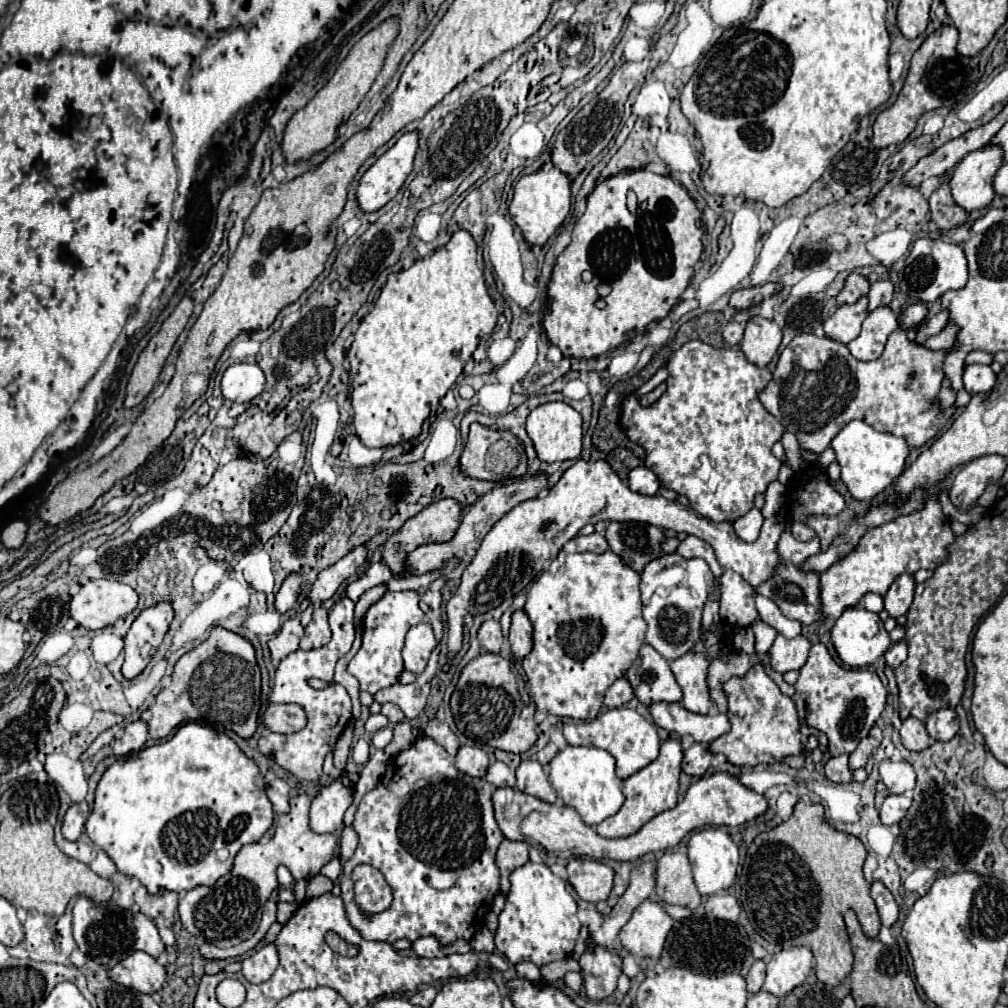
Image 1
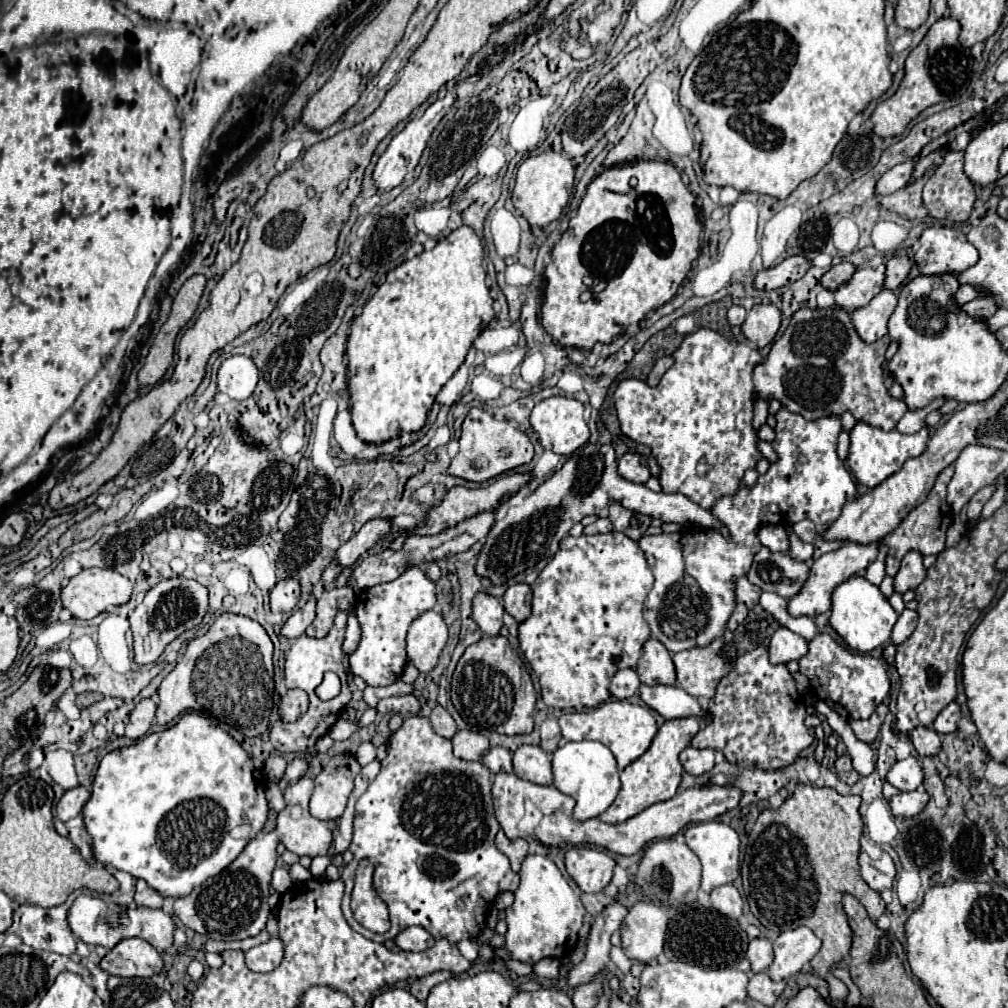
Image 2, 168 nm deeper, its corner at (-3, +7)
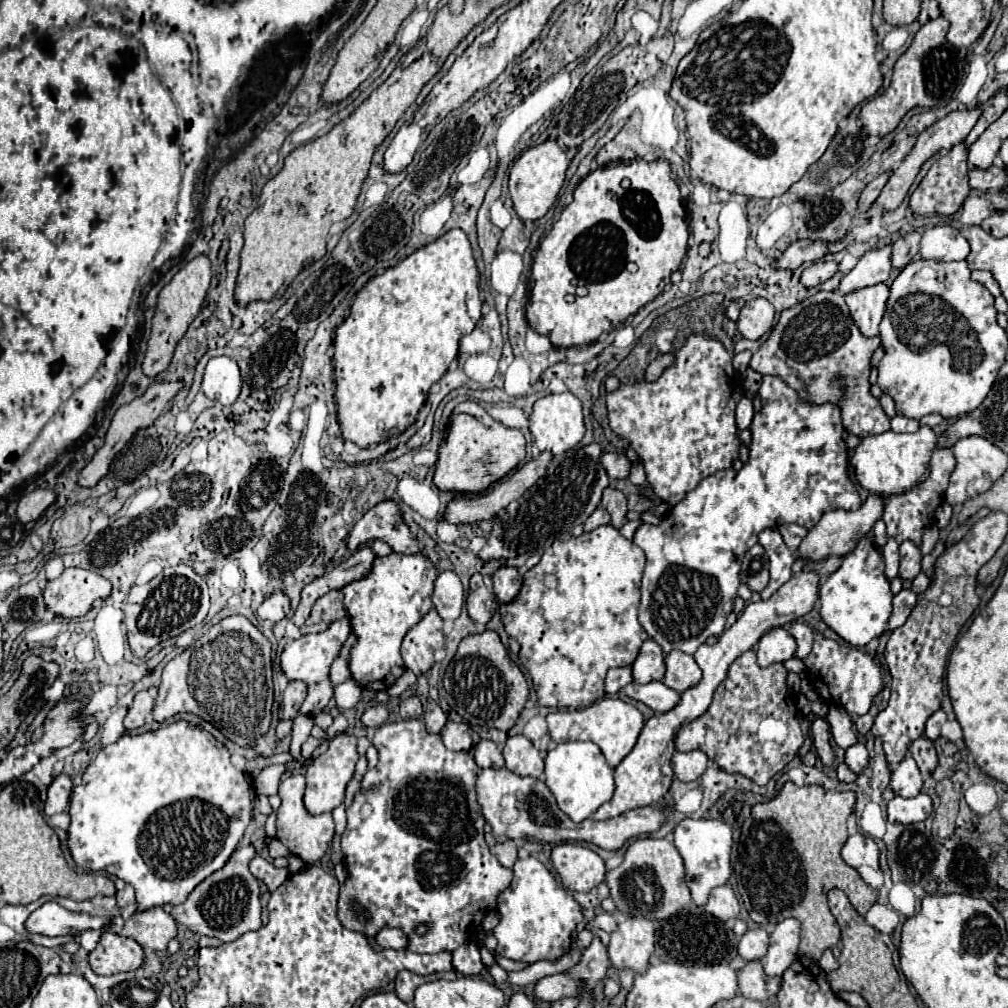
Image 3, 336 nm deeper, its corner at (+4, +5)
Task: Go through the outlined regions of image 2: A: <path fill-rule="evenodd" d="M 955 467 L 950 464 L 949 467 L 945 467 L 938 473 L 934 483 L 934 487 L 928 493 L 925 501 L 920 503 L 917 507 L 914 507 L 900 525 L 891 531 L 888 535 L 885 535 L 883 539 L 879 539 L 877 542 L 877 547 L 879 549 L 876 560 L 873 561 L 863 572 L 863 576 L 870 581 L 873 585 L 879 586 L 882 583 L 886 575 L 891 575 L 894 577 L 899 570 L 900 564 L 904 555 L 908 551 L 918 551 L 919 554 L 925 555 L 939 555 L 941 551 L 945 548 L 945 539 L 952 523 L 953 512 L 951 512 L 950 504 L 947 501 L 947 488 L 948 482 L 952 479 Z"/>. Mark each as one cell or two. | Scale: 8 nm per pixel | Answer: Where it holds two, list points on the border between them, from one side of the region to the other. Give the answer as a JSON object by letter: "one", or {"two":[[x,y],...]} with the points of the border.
{"A":{"two":[[883,539],[883,543],[888,548],[884,560],[885,572],[887,574]]}}

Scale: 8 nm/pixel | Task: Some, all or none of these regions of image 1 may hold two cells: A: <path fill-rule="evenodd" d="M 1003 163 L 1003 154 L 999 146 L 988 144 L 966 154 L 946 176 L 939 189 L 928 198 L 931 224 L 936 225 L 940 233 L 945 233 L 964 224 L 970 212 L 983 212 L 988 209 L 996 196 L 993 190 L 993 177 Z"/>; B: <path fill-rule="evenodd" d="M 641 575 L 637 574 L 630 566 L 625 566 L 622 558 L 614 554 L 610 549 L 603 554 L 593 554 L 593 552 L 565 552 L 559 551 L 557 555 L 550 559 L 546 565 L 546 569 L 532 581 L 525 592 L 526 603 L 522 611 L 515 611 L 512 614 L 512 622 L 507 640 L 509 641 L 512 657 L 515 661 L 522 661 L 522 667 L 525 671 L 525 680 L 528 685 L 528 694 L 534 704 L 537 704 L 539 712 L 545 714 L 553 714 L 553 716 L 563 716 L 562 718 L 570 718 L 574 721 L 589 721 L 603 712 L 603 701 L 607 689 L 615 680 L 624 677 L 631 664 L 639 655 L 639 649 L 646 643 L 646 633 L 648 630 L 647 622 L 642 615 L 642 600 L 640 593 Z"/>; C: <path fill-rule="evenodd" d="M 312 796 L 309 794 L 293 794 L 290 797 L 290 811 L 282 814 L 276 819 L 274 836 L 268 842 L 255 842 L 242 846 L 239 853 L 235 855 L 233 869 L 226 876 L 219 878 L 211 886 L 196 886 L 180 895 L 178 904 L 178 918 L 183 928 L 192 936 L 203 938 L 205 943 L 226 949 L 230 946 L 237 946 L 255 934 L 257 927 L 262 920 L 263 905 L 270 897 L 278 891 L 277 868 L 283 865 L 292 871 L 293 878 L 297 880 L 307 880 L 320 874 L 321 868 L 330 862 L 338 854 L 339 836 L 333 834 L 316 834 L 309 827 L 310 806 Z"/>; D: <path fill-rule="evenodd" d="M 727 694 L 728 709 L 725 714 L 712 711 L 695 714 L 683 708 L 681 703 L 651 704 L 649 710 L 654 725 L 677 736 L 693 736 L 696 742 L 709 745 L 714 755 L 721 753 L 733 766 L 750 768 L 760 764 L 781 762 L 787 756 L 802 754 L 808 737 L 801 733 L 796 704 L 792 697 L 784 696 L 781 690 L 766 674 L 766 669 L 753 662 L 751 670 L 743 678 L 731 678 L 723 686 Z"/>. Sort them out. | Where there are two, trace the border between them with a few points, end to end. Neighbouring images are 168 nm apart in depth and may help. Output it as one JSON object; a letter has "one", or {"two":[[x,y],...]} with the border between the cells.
{"A":{"two":[[948,175],[948,187],[952,201],[968,214]]},"B":{"two":[[522,611],[532,625],[533,631],[531,651],[522,661]]},"C":"one","D":{"two":[[726,712],[726,716],[730,721],[730,728],[708,744]]}}

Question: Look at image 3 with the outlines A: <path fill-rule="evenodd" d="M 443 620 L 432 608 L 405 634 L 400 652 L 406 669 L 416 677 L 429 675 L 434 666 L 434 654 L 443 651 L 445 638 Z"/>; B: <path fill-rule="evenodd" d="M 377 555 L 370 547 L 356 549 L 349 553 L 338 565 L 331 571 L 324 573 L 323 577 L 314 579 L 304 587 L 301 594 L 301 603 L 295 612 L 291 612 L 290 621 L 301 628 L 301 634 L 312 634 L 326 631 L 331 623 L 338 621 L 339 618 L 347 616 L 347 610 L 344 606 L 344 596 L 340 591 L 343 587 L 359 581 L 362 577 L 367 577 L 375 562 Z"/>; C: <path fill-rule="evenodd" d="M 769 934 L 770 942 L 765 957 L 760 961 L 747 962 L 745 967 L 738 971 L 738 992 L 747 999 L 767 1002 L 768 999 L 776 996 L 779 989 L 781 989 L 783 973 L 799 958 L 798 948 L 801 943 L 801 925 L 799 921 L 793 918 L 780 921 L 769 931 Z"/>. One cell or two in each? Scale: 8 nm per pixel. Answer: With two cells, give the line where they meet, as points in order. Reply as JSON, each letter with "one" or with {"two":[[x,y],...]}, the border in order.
{"A":"one","B":{"two":[[339,590],[332,589],[323,594],[312,605],[301,627]]},"C":{"two":[[760,961],[765,973],[769,976],[781,977]]}}

